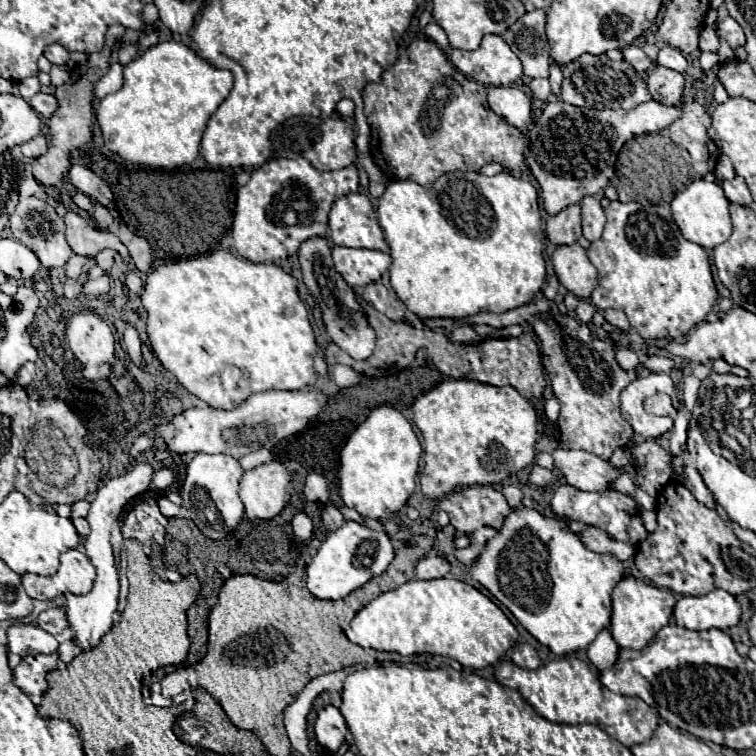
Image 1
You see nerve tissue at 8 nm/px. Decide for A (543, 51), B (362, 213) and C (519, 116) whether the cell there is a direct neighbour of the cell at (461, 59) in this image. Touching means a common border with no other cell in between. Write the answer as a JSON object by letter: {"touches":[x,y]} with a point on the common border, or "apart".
{"A":{"touches":[515,54]},"B":"apart","C":{"touches":[501,85]}}

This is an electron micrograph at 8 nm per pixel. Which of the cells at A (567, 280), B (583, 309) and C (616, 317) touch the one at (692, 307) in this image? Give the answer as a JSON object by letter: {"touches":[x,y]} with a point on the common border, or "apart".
{"A":{"touches":[597,272]},"B":{"touches":[593,304]},"C":{"touches":[623,312]}}

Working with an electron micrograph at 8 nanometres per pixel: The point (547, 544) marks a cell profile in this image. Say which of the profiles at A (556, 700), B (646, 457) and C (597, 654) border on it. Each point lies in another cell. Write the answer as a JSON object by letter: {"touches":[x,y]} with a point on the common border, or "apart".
{"A":{"touches":[563,655]},"B":"apart","C":{"touches":[595,637]}}

